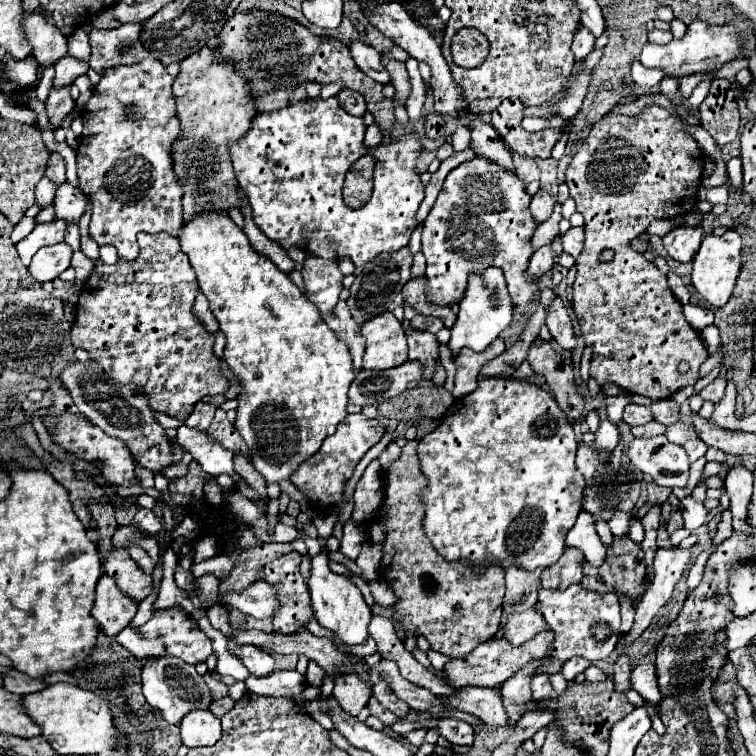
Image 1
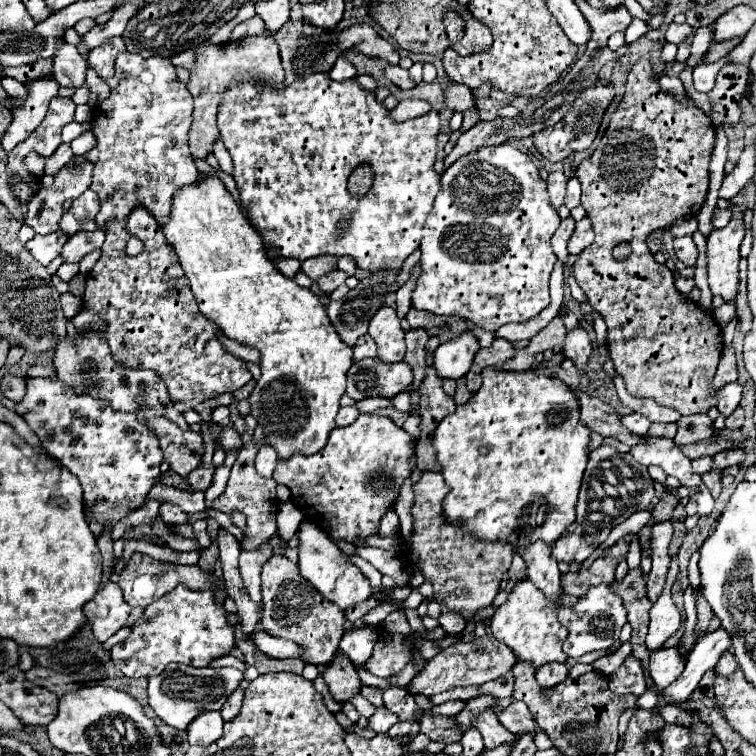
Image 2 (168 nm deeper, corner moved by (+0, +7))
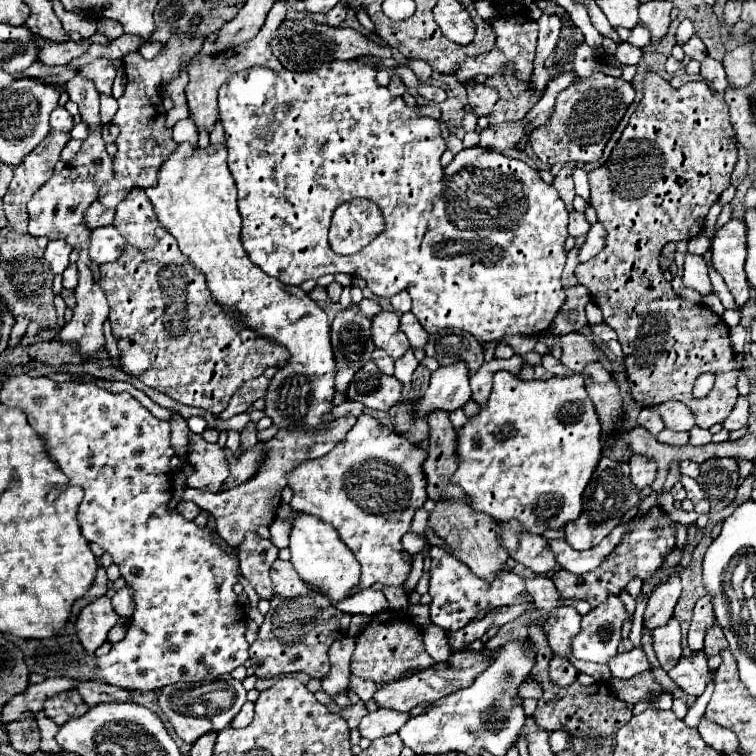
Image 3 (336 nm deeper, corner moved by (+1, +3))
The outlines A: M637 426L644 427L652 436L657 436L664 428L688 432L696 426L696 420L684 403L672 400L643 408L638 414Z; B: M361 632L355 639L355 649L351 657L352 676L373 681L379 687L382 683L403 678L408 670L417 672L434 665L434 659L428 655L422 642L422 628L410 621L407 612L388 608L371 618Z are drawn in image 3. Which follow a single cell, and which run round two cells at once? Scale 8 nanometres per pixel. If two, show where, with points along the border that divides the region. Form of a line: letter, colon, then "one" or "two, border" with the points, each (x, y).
A: two, border (645, 409), (656, 411), (662, 419), (664, 427)
B: one

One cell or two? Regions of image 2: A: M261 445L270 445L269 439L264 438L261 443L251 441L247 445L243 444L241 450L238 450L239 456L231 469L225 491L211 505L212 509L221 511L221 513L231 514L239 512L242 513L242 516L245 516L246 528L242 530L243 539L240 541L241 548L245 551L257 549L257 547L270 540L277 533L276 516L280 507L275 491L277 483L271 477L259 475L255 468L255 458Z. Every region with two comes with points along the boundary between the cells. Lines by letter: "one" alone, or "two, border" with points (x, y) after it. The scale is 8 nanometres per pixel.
A: one

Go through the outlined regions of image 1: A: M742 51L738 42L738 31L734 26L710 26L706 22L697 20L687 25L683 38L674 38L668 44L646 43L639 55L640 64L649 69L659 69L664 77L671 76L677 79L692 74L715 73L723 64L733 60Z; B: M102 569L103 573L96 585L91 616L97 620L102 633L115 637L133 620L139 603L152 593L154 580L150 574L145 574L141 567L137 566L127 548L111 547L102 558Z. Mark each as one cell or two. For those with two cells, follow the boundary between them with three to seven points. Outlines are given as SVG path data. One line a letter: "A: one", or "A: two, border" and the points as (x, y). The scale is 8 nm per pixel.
A: one
B: two, border (103, 573), (107, 573), (138, 603)

